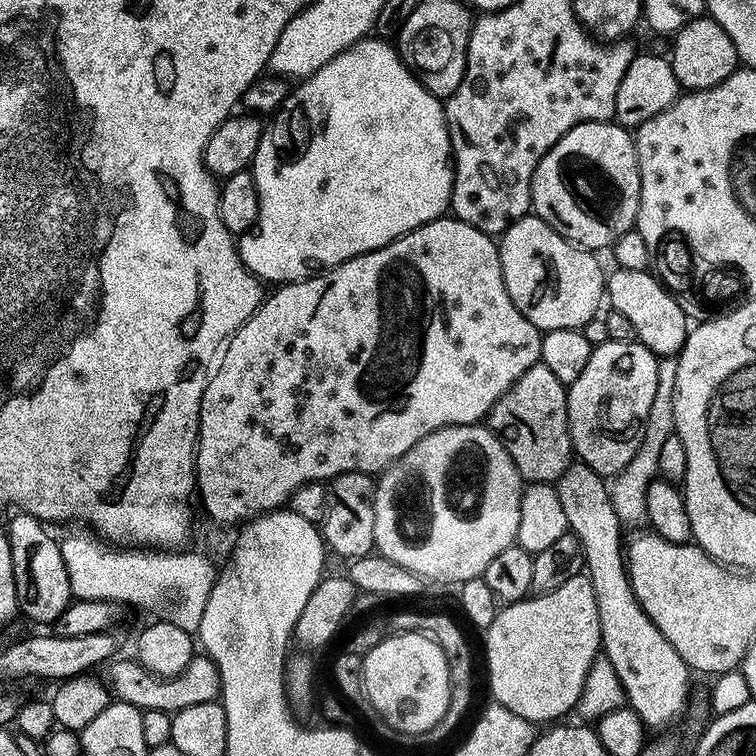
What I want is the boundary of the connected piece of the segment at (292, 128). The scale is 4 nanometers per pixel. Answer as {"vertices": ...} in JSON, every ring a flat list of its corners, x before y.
{"vertices":[[365,38,358,41,354,46,350,46,342,54,338,54,330,62,326,62,326,66,322,66,319,70,310,77,301,79,300,84,297,88,293,87,288,93,288,97,284,100,288,103,288,108,280,105,280,109,284,112,284,116,281,116,278,112,275,114,280,117,280,140,276,140,276,144,280,144,280,148,292,148,292,136,296,136,296,132,304,132,304,128,312,128,312,132,316,132,316,140,312,140,312,148,308,148,308,152,304,152,304,156,300,156,300,160,296,160,296,164,288,164,288,160,280,160,280,148,272,148,272,140,268,140,268,136,263,133,260,136,260,141,258,142,258,150,254,154,252,163,250,165,250,171,252,177,254,178,254,186,258,192,258,218,256,219,255,231,245,232,243,236,239,237,238,247,240,250,240,261,243,262,245,268,248,268,252,273,257,276,262,282,269,282,268,280,273,280,273,285,279,286,281,284,295,284,297,280,306,280,310,276,315,276,327,269,336,268,342,262,346,262,350,258,355,256,361,256,367,252,373,252,378,250,382,246,386,246,390,242,394,242,400,236,405,236,407,232,412,232,418,226,422,226,426,222,431,220,438,220,441,216,445,215,449,211,450,205,452,203,452,178,454,175,454,157,452,154,452,143,448,137,448,119,444,116,444,104,442,103,441,97,430,94,422,86,419,76,416,75,413,69,409,68,407,64,404,63,399,51,395,47,392,48,391,43,387,39,381,38]]}

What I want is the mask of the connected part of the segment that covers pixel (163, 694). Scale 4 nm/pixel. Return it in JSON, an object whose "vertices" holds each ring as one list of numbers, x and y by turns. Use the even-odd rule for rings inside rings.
{"vertices":[[207,654,193,655,192,661,177,676,165,677,156,676,150,670,146,670,135,658,120,659,113,659,106,668,108,671,106,687,119,703,129,704,144,712,162,710,169,714,175,714,186,706,198,706,202,702,210,702,219,697,220,675,216,669,216,663]]}

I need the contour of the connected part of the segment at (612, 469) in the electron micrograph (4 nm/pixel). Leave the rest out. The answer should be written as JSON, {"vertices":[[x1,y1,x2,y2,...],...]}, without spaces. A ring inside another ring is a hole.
{"vertices":[[612,341,593,347,590,362,582,369,582,374,574,378,568,390,568,429,572,439,572,451,579,463,586,465,605,478,615,478,634,458,638,446,642,442,644,423,650,414,650,406,654,403,654,390,658,390,658,366,660,360,655,352,639,343,632,341]]}

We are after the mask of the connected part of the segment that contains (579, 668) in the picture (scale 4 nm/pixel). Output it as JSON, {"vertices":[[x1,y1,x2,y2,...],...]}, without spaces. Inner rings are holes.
{"vertices":[[568,574,564,581,556,589,549,592,541,592,539,594,529,595,527,598,517,600,515,604,504,604,497,611,494,622,483,633,484,636,484,652,488,655,488,684,492,687,491,699,497,704,506,706,506,710,510,710,514,714,518,714,522,718,533,722,539,720,552,720,548,722,556,722,559,716,564,716,568,711,575,709,580,703,580,695,584,689,586,682,586,674,590,670,590,666,598,658,598,653,601,651,600,646,600,615,598,614,598,606,594,598,594,586,589,582,587,575]]}

